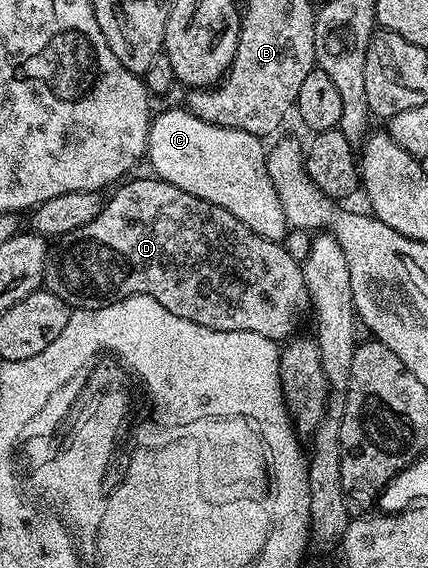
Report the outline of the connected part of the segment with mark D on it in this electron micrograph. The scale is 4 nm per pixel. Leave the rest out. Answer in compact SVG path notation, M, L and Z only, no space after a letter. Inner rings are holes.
M155 176L147 177L117 185L101 214L94 216L90 224L59 239L57 246L60 247L48 255L43 289L58 295L70 307L86 310L97 310L108 302L145 294L158 300L162 308L174 312L174 316L194 320L194 324L202 324L202 328L214 328L218 332L258 332L258 336L283 343L283 338L295 332L300 317L310 310L301 259L290 256L287 245L266 240L246 228L246 224L242 224L238 216L230 216L226 208L190 196L190 192L182 192L182 188L174 188L174 184Z

